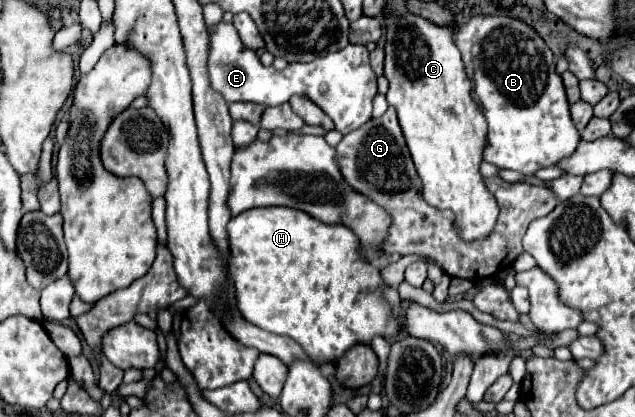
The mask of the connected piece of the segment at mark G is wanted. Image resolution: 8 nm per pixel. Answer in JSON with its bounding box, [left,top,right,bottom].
[336,108,558,282]

